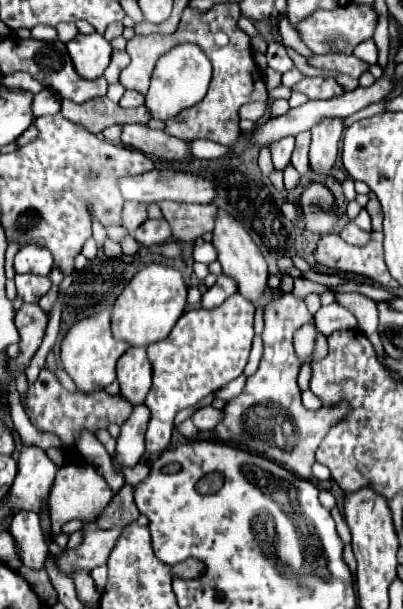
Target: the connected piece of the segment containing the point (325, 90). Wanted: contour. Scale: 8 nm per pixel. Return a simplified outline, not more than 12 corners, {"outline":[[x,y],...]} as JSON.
{"outline":[[302,77],[292,93],[332,99],[344,89],[330,77]]}

